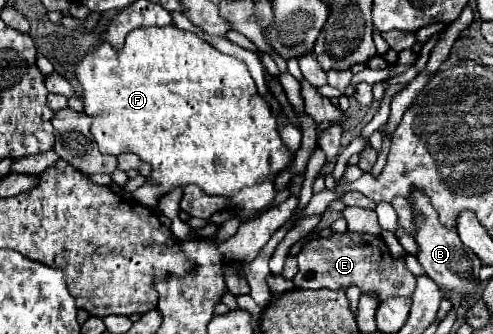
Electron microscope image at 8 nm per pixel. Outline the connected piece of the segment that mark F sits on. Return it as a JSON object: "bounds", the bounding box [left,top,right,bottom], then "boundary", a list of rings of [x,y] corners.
{"bounds":[76,26,294,220],"boundary":[[[150,26],[150,28],[136,28],[130,32],[130,36],[126,36],[126,44],[122,50],[112,50],[110,44],[98,44],[96,50],[88,52],[80,62],[78,62],[78,68],[76,68],[76,76],[78,76],[78,82],[82,84],[84,88],[84,112],[88,116],[94,118],[92,122],[92,136],[98,144],[98,148],[102,150],[102,154],[122,154],[122,152],[132,152],[136,156],[140,156],[142,162],[148,162],[152,166],[152,172],[150,176],[146,178],[142,190],[138,188],[132,198],[150,208],[150,210],[156,210],[158,206],[158,200],[168,194],[170,190],[178,188],[178,186],[188,186],[188,184],[196,184],[198,188],[202,188],[206,194],[210,196],[224,196],[228,200],[228,206],[234,210],[236,216],[244,218],[244,220],[252,220],[252,218],[258,218],[262,212],[268,210],[268,206],[272,206],[274,202],[274,194],[276,194],[276,188],[274,188],[274,180],[276,176],[286,170],[294,158],[294,154],[288,150],[288,146],[282,142],[280,134],[278,134],[278,128],[276,128],[276,118],[272,116],[270,112],[270,106],[266,104],[266,100],[258,94],[256,90],[256,84],[248,72],[248,66],[234,58],[234,56],[228,56],[228,54],[222,54],[218,52],[214,46],[210,46],[208,42],[200,40],[196,34],[192,32],[186,32],[186,30],[180,30],[176,26]]]}

